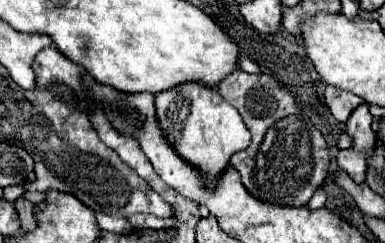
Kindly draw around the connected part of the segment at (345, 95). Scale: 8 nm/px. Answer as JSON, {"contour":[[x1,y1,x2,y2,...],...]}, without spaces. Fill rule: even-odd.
{"contour":[[327,86,325,88,325,104,331,112,333,118,337,118,339,122,347,122,347,118,351,116,351,112,361,104,363,100,347,90,339,90,335,86]]}

